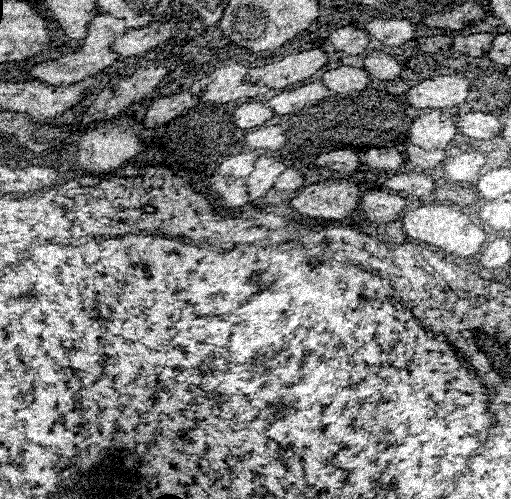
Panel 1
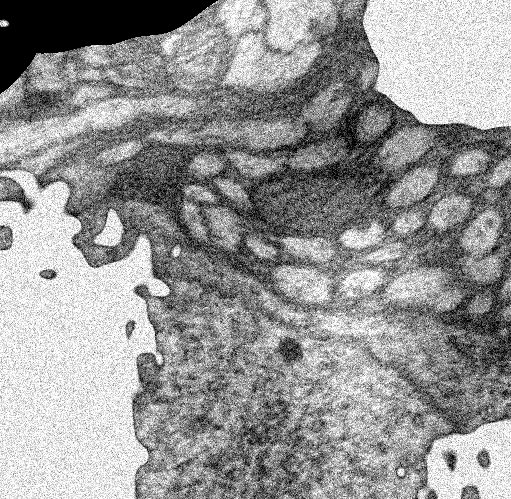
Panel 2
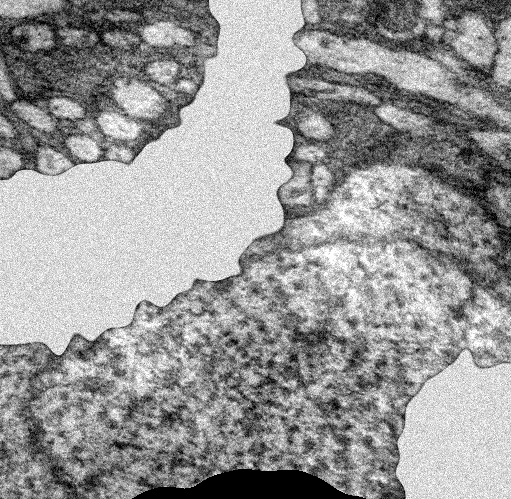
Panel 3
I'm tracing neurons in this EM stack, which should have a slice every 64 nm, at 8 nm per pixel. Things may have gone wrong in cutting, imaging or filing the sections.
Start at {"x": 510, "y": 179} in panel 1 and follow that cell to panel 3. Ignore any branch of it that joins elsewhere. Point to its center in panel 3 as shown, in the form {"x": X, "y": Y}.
{"x": 52, "y": 165}

